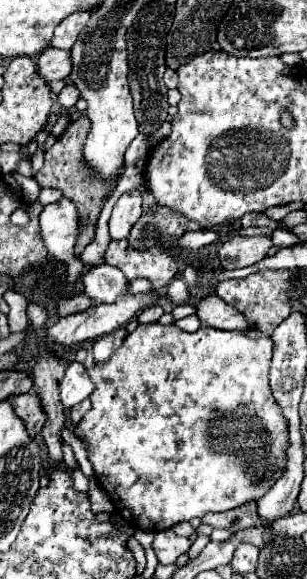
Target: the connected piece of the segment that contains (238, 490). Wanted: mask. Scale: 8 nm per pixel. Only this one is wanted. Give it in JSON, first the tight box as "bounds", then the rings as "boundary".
{"bounds":[73,322,287,532],"boundary":[[[155,322],[155,324],[139,324],[131,334],[127,334],[123,344],[111,354],[107,362],[95,362],[95,366],[89,370],[89,376],[95,384],[95,390],[89,396],[91,410],[83,416],[83,420],[75,426],[73,432],[75,436],[89,440],[91,444],[89,462],[93,464],[95,478],[99,486],[111,496],[117,514],[127,524],[149,532],[161,532],[179,522],[201,518],[207,512],[225,512],[237,508],[239,504],[259,500],[263,494],[271,490],[271,486],[275,484],[275,480],[279,480],[279,476],[285,472],[287,466],[287,420],[283,420],[283,412],[279,412],[279,404],[275,404],[275,398],[271,396],[269,388],[271,356],[273,356],[273,340],[265,336],[251,338],[245,336],[245,332],[215,330],[211,326],[201,326],[197,332],[187,334],[173,324],[163,326]]]}

